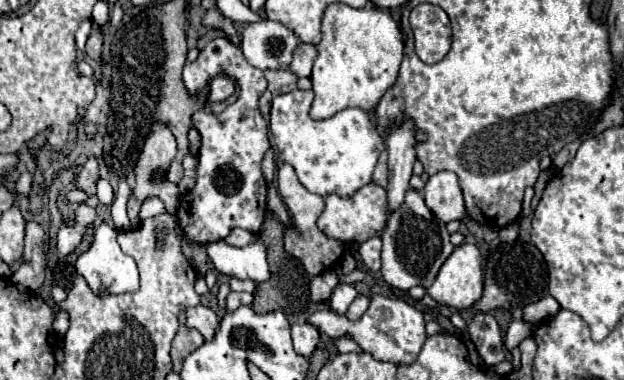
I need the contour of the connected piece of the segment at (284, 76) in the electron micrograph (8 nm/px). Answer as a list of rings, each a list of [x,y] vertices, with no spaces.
[[[264,71],[268,79],[268,89],[260,99],[260,111],[268,119],[272,97],[280,93],[292,93],[296,91],[296,75],[292,71]]]

